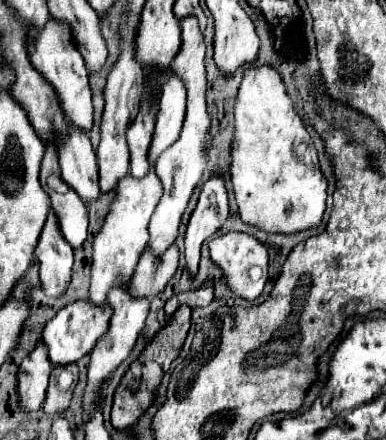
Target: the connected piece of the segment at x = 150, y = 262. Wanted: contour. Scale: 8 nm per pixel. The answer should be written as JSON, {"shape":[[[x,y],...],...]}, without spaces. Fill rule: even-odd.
{"shape":[[[176,242],[160,258],[156,258],[152,250],[146,246],[134,270],[130,292],[134,296],[148,296],[148,298],[154,298],[156,294],[160,294],[178,268],[178,256],[180,252]]]}

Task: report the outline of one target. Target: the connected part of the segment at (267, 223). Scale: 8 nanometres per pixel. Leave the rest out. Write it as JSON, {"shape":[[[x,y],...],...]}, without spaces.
{"shape":[[[250,64],[234,104],[236,140],[230,178],[240,216],[264,232],[298,232],[316,228],[326,210],[326,178],[302,118],[294,110],[282,76],[270,64]]]}

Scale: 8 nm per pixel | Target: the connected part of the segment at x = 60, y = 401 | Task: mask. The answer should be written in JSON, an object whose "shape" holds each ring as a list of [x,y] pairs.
{"shape":[[[54,364],[50,374],[50,386],[48,396],[44,400],[44,412],[46,414],[62,414],[72,398],[74,386],[78,382],[78,366],[72,364]]]}

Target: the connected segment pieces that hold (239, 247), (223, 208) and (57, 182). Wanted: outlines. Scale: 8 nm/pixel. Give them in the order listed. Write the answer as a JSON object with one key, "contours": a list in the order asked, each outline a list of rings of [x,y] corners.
{"contours":[[[[226,232],[210,240],[210,256],[214,264],[218,264],[228,278],[228,288],[242,296],[244,300],[254,300],[262,294],[264,284],[268,280],[268,248],[264,242],[260,242],[254,234],[246,232]]],[[[220,172],[212,174],[208,182],[202,186],[198,204],[190,216],[186,228],[186,242],[184,242],[184,256],[190,276],[194,278],[198,272],[200,248],[202,242],[214,236],[228,216],[228,190],[224,176]]],[[[46,146],[46,150],[44,150],[40,182],[42,182],[42,188],[46,190],[46,194],[50,196],[52,210],[58,216],[62,236],[70,242],[72,248],[80,248],[86,240],[88,210],[86,210],[86,204],[76,194],[76,190],[72,190],[72,186],[68,186],[60,178],[56,146]]]]}

